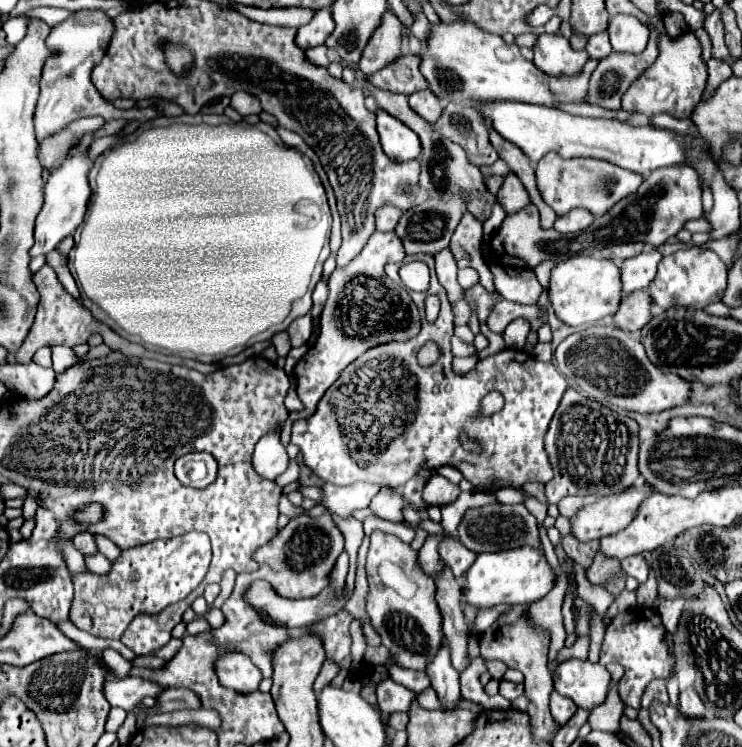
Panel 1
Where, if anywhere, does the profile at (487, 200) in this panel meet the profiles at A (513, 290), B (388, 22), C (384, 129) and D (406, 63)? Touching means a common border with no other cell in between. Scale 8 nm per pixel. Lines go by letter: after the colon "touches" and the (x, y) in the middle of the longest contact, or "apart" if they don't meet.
A: apart
B: touches (362, 71)
C: touches (406, 126)
D: touches (385, 88)

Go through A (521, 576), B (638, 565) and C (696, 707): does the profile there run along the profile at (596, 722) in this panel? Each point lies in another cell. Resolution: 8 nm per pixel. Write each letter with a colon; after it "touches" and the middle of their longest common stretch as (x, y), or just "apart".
A: apart
B: apart
C: apart

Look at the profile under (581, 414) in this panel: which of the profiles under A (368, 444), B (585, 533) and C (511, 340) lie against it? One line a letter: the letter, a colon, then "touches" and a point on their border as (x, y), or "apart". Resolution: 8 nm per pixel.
A: touches (545, 436)
B: touches (618, 491)
C: apart

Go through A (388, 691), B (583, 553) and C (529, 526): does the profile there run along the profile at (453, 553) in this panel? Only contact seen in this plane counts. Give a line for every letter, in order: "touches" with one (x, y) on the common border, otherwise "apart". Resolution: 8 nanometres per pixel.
A: apart
B: apart
C: touches (467, 547)

